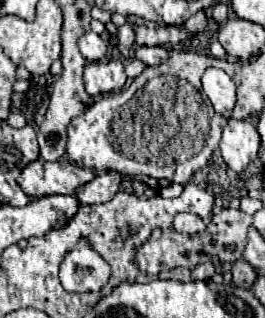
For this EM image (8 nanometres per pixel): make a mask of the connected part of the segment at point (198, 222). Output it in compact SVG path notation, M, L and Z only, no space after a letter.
M178 213L178 215L174 217L174 229L176 229L178 233L184 233L184 235L196 235L196 233L204 231L206 225L204 225L204 221L202 221L198 215L194 215L194 213Z

